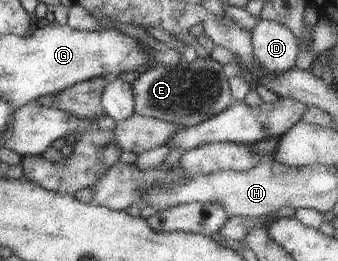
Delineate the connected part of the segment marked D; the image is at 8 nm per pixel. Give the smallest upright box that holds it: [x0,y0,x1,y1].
[251,20,301,75]

